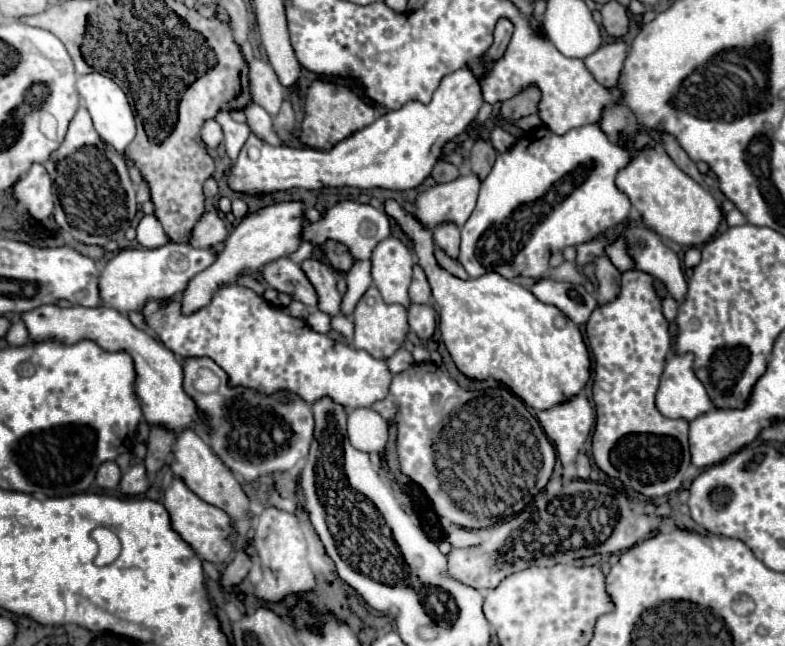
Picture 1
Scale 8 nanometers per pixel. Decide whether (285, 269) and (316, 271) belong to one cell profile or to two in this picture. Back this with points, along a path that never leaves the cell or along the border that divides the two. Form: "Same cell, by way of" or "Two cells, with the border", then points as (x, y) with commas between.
Two cells, with the border (300, 264), (303, 273), (305, 273), (309, 283), (313, 285), (315, 293), (317, 293), (318, 303), (316, 308)

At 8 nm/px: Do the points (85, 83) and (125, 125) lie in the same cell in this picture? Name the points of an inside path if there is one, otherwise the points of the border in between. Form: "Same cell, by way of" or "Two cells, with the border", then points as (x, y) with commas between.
Same cell, by way of (102, 102)

